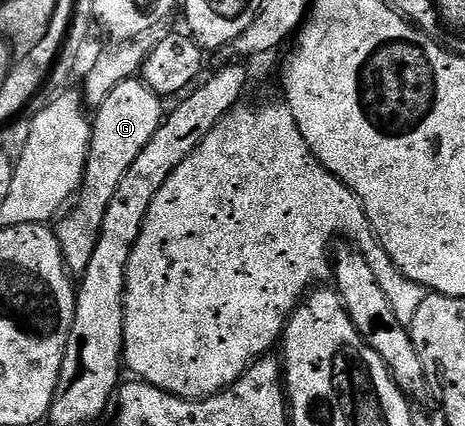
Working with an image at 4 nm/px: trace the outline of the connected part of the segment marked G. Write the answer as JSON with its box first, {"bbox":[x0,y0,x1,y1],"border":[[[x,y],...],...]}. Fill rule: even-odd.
{"bbox":[55,77,166,275],"border":[[[140,77],[123,80],[123,84],[117,85],[111,91],[111,96],[107,96],[107,100],[96,107],[91,118],[93,135],[81,188],[77,191],[75,201],[64,211],[55,226],[65,262],[74,275],[84,274],[87,264],[91,264],[97,235],[103,228],[103,212],[107,212],[107,204],[111,204],[111,196],[115,196],[115,188],[119,188],[127,168],[135,164],[139,152],[143,152],[151,136],[159,132],[159,124],[166,113],[166,103]]]}

